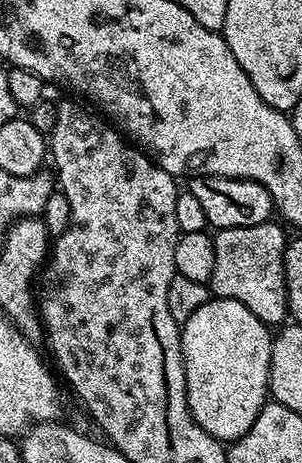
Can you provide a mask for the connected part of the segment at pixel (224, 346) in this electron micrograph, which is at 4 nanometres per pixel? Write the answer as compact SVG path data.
M213 296L206 303L202 303L202 307L198 307L198 311L194 311L194 315L190 315L190 319L186 319L182 322L180 331L180 350L184 356L184 374L186 375L188 409L192 413L192 418L198 423L198 427L205 429L215 441L231 443L238 440L242 435L246 435L246 431L250 431L250 427L254 427L254 419L258 419L260 408L266 404L270 397L268 376L270 375L270 351L272 350L272 339L273 334L270 332L269 326L264 325L262 319L258 319L258 315L254 315L254 311L250 311L250 307L246 307L234 299L226 299L225 297Z

